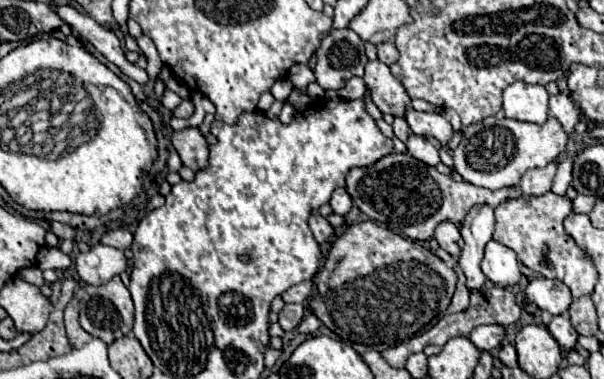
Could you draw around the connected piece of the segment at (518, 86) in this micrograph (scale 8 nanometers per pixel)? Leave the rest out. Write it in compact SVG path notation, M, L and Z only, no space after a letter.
M512 82L504 90L504 114L520 122L544 124L548 118L548 92L538 84Z

